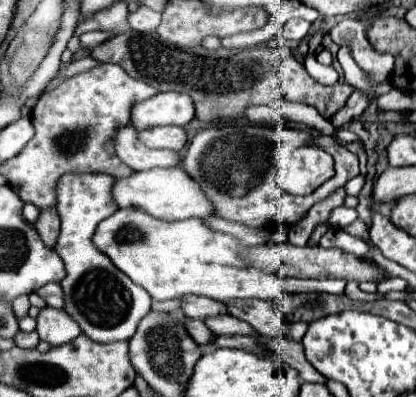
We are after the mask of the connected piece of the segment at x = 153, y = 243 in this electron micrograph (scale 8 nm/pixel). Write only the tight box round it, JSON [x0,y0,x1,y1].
[92,208,346,302]

